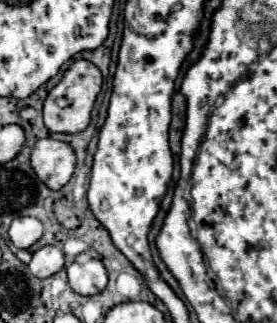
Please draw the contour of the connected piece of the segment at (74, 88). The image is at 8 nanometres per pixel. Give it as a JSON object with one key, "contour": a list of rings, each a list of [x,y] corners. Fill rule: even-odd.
{"contour":[[[76,59],[66,71],[62,81],[48,93],[44,101],[44,125],[52,133],[78,133],[84,131],[90,123],[90,113],[96,101],[96,95],[102,89],[102,73],[88,59]]]}

